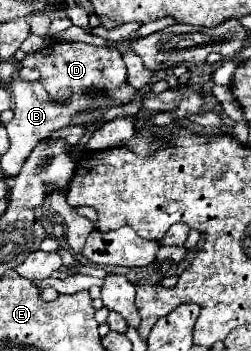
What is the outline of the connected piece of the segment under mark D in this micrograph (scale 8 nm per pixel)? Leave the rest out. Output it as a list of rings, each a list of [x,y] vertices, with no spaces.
[[[51,42],[43,50],[27,54],[18,63],[21,67],[36,68],[41,72],[39,82],[55,102],[69,102],[73,94],[105,92],[127,84],[127,68],[123,66],[121,52],[115,48],[101,48],[83,42]]]

